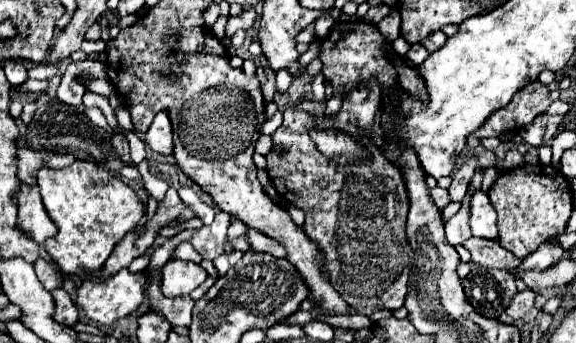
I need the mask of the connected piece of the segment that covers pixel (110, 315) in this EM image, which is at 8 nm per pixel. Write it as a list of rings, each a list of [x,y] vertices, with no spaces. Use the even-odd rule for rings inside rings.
[[[127,268],[119,270],[115,276],[109,276],[103,282],[93,282],[93,280],[85,280],[81,284],[81,288],[77,290],[77,306],[83,308],[83,312],[97,324],[103,326],[113,326],[117,320],[129,316],[131,312],[135,312],[143,298],[145,298],[145,286],[147,286],[147,276],[143,272],[131,274]]]

